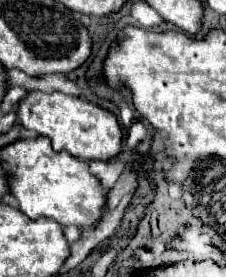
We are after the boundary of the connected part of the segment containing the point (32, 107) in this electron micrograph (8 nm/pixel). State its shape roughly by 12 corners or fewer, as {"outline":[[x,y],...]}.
{"outline":[[30,91],[18,123],[84,161],[120,153],[114,113]]}

